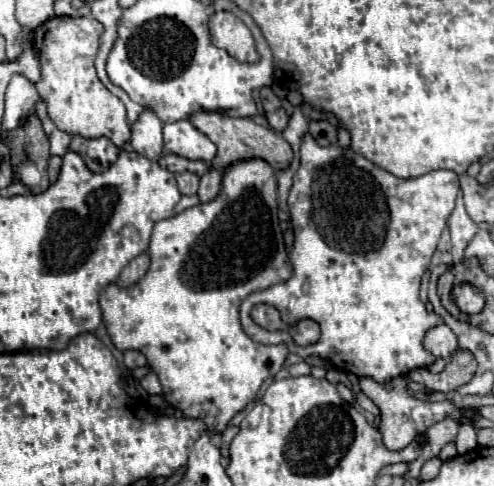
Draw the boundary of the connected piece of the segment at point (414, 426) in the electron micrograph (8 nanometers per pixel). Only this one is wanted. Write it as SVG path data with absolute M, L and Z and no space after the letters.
M359 378L359 388L365 396L369 396L381 410L381 426L379 432L383 434L383 444L394 451L399 451L413 442L413 438L417 436L417 432L425 432L427 426L443 420L445 416L451 418L459 418L459 410L455 408L453 402L445 400L445 402L425 402L425 400L417 400L415 396L411 396L407 392L407 382L409 378L397 378L391 382L391 388L383 388L381 384L377 384L371 378Z

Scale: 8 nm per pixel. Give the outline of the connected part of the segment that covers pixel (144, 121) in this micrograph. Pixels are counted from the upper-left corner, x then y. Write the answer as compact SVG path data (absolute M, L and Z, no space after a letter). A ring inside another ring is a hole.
M143 110L131 124L131 146L137 154L157 160L163 154L163 122L153 110Z

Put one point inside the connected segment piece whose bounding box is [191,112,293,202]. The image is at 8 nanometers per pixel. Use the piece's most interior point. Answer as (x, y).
(237, 139)

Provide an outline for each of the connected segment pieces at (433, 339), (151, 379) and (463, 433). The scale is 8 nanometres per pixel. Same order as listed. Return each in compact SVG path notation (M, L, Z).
M443 324L443 326L435 326L425 334L423 346L437 358L451 358L453 352L457 350L457 336L453 334L453 330Z
M149 372L149 374L141 380L141 386L143 386L143 388L145 388L145 390L151 395L162 395L163 393L163 388L153 372Z
M459 424L459 432L455 445L459 455L463 455L465 452L471 452L477 446L475 430L470 425Z

